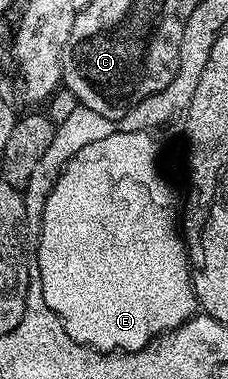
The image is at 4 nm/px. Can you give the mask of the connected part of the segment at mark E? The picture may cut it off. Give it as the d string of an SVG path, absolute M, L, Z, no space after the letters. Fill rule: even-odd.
M117 129L114 135L106 135L106 139L98 139L98 143L90 143L79 149L74 159L66 163L46 199L46 207L40 220L40 244L34 249L38 271L42 271L42 299L46 299L46 307L50 307L54 315L58 315L70 339L109 355L117 351L136 353L139 349L145 349L157 337L176 329L198 313L196 286L192 283L192 266L188 263L188 247L182 232L182 201L181 198L180 201L176 198L175 187L164 178L164 173L160 170L160 145L152 137L155 136L147 129L142 131Z

